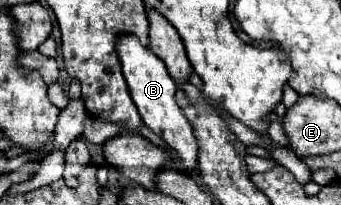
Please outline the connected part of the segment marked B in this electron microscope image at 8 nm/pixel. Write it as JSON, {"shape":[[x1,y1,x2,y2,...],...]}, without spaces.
{"shape":[[124,33,116,39,116,53,120,57,122,63,122,73,124,79,130,87,130,95,134,105,138,107,138,113,144,121,144,125,148,129,152,129,156,135,160,135,180,157,182,165,178,165,178,169,182,171,194,171,196,169,196,149,198,149,198,141,194,137,192,125,186,119,186,115,182,113,182,109,176,103,176,83,170,77,170,73,166,71,164,61,152,53,150,47,142,45,140,39,132,33]]}

